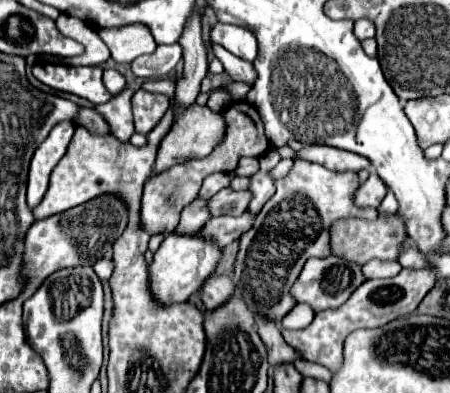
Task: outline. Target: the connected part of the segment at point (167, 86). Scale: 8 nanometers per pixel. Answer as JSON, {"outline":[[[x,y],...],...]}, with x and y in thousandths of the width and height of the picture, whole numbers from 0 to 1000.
{"outline":[[[367,198],[367,204],[327,204],[327,209],[318,214],[318,224],[331,229],[331,234],[367,239],[376,254],[389,249],[389,209],[376,204],[376,198]]]}

